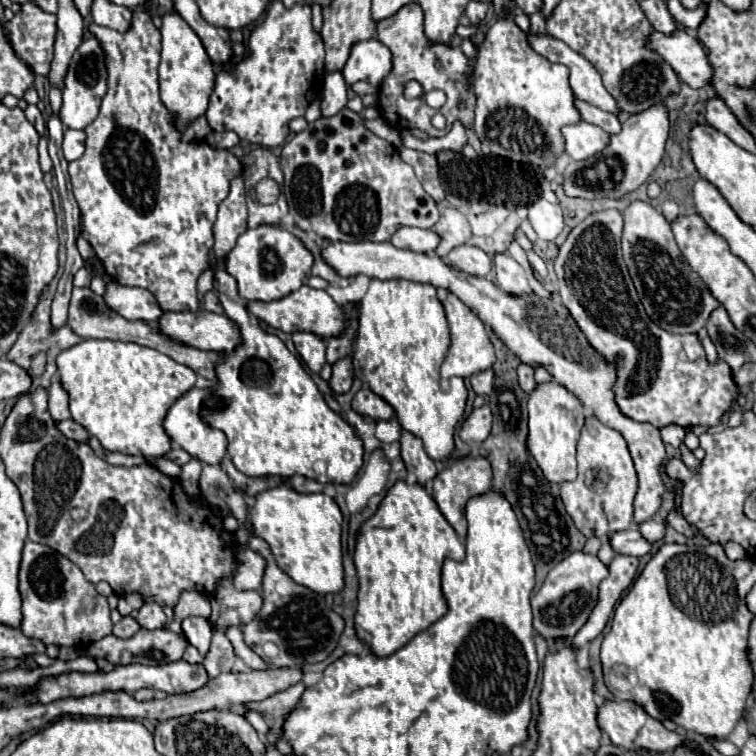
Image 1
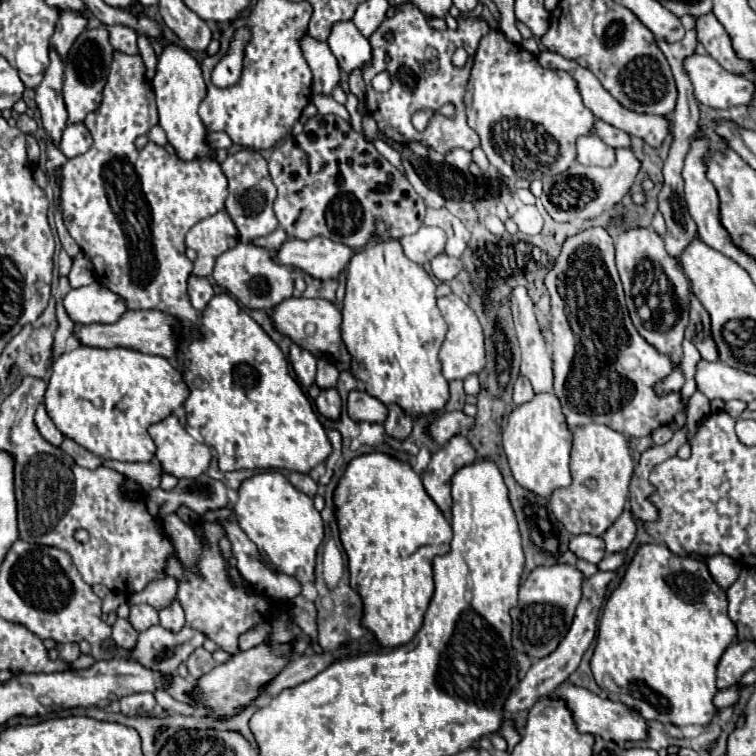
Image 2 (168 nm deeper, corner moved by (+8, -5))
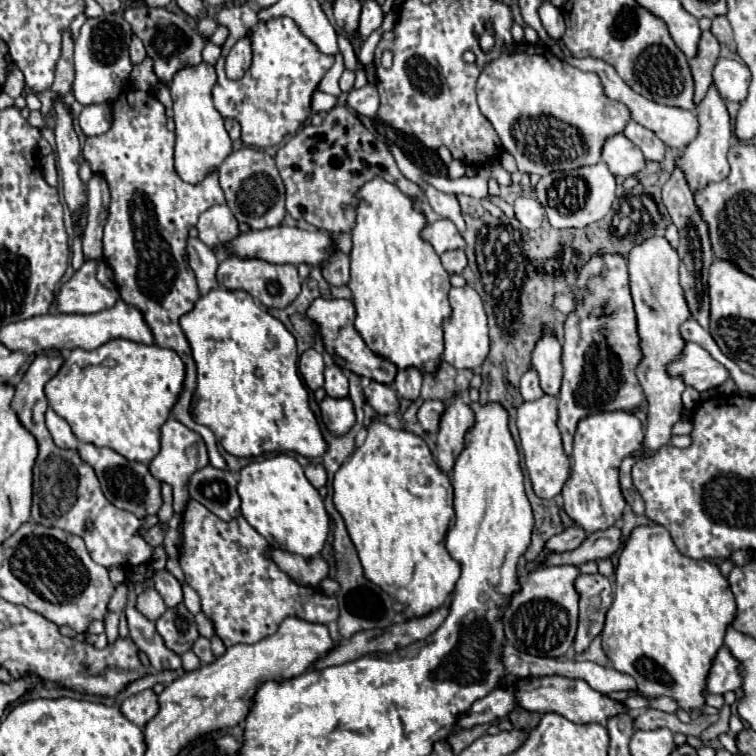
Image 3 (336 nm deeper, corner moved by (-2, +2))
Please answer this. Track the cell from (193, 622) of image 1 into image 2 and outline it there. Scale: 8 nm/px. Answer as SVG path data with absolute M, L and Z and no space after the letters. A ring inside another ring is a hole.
M177 601L171 607L159 611L159 619L161 619L161 627L169 631L181 631L185 627L185 613Z

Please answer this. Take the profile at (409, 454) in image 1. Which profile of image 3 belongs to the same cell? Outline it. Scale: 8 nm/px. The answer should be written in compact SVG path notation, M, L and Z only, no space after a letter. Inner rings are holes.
M405 368L403 372L397 374L393 386L397 388L397 394L399 394L401 398L417 400L417 398L419 398L421 384L423 384L423 374L419 372L419 368Z

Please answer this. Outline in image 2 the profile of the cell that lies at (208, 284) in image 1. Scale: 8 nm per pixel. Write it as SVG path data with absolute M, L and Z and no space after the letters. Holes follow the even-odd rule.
M225 209L193 225L187 233L187 247L197 251L193 275L211 277L217 257L231 249L237 241L237 229L229 215L225 215Z

